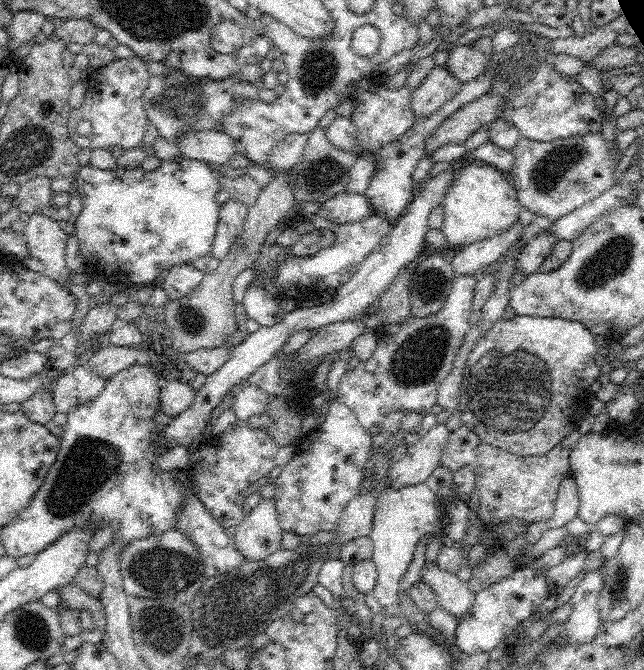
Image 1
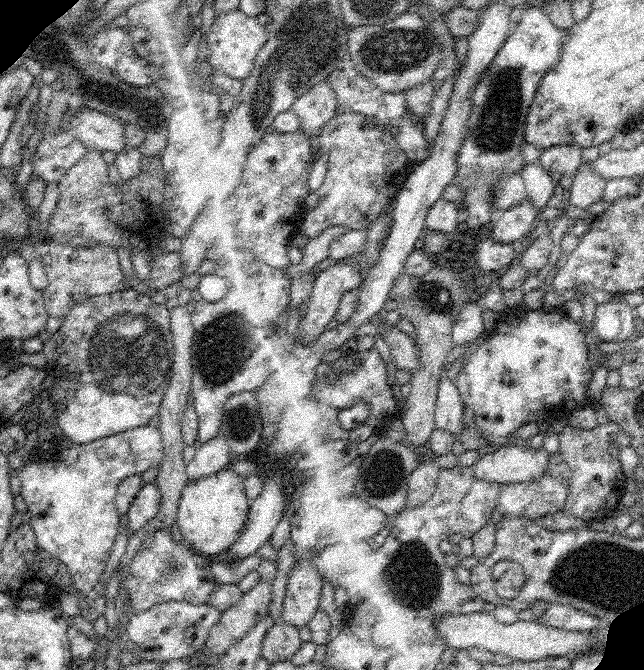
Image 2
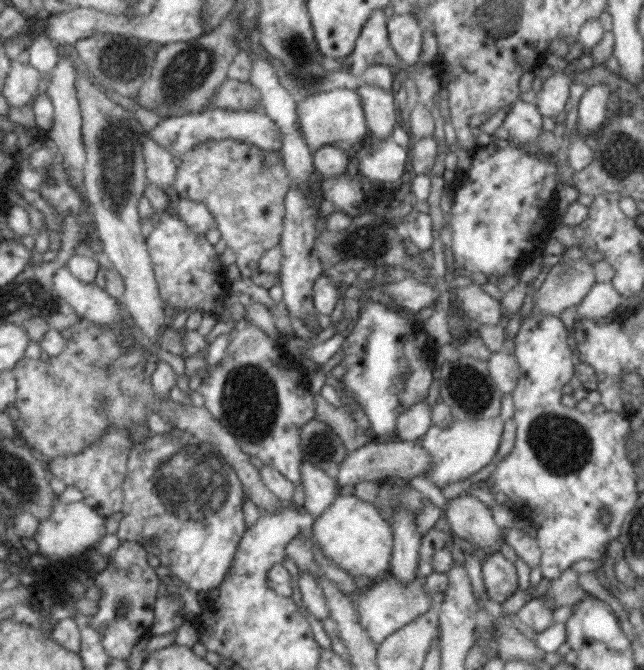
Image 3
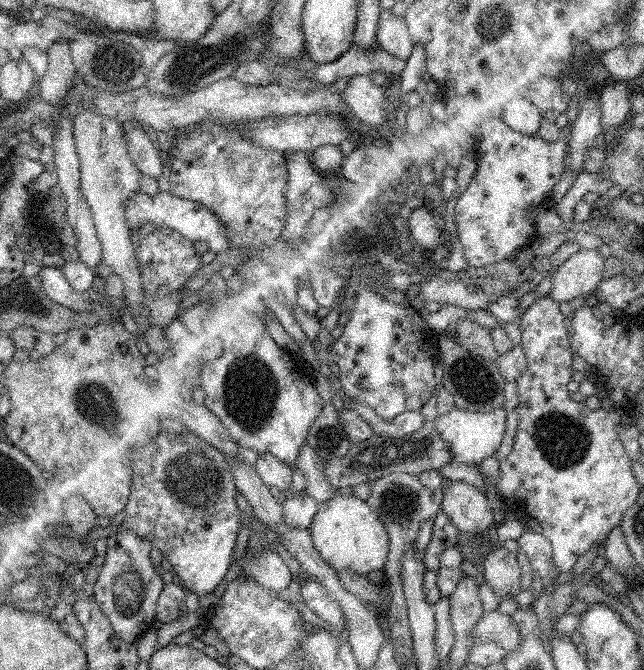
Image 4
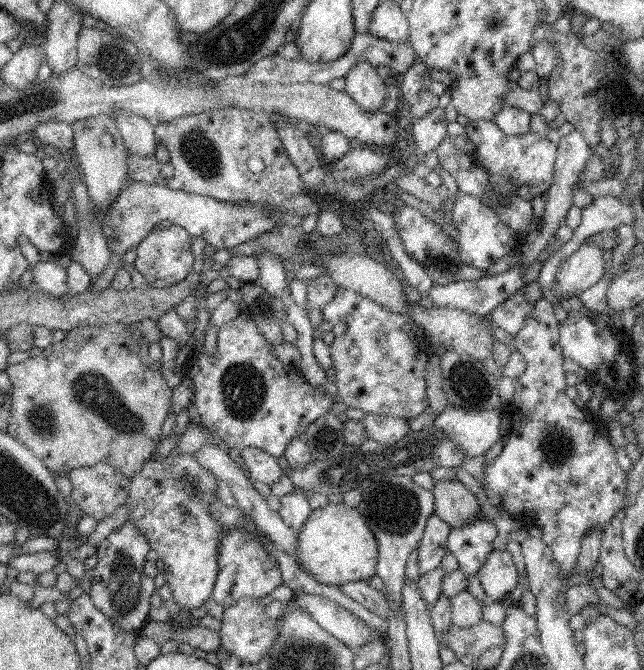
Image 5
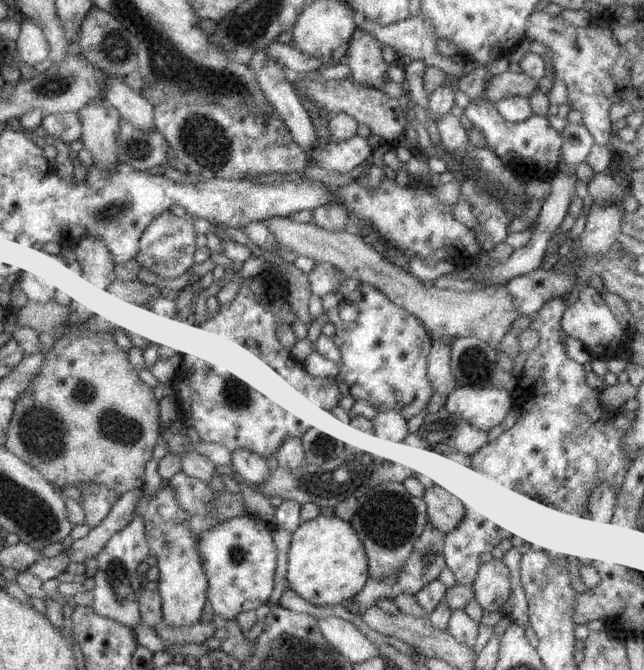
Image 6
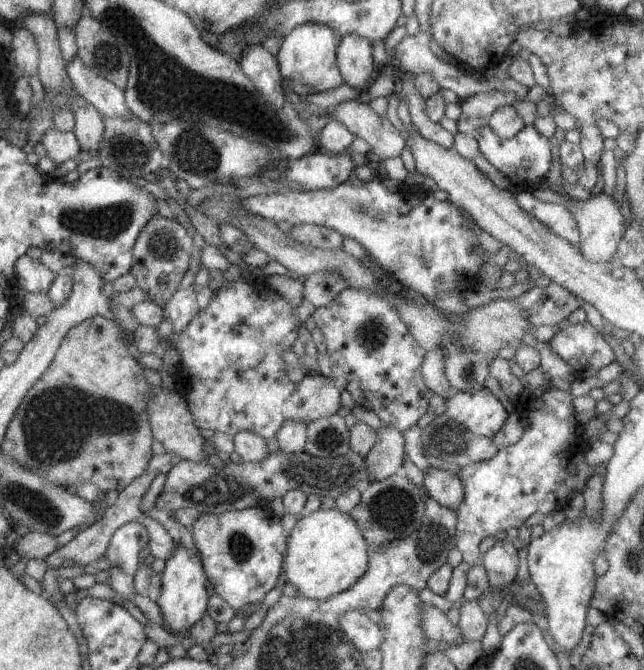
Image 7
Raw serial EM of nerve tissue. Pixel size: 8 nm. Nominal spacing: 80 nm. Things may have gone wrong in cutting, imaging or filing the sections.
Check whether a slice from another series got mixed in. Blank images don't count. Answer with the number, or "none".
none

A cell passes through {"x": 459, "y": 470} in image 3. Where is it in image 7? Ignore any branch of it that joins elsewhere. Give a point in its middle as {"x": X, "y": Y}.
{"x": 478, "y": 411}

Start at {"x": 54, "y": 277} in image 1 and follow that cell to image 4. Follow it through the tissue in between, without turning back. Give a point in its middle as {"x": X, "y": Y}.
{"x": 523, "y": 116}

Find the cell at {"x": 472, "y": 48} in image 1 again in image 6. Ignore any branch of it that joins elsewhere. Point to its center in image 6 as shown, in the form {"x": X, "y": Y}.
{"x": 491, "y": 589}

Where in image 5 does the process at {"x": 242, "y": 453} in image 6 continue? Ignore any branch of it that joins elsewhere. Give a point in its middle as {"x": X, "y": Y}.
{"x": 263, "y": 467}

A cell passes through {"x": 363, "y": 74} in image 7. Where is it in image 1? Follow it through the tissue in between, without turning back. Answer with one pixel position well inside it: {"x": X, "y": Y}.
{"x": 107, "y": 363}

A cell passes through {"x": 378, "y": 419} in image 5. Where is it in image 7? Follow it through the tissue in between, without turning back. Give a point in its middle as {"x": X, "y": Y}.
{"x": 388, "y": 454}

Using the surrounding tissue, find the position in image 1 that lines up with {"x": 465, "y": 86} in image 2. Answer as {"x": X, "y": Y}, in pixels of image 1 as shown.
{"x": 103, "y": 514}

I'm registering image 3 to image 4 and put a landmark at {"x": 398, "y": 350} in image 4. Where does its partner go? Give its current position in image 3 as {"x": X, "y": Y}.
{"x": 394, "y": 354}

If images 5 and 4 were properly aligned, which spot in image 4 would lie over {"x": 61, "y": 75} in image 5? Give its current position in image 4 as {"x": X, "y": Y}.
{"x": 57, "y": 79}

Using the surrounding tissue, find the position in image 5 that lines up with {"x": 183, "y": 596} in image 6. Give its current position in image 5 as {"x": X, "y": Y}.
{"x": 187, "y": 588}

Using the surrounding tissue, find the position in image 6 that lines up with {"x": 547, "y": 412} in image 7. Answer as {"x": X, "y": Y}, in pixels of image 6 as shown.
{"x": 557, "y": 389}

